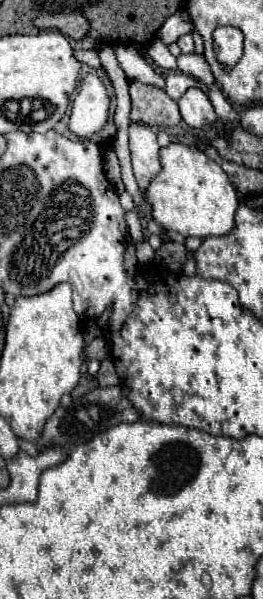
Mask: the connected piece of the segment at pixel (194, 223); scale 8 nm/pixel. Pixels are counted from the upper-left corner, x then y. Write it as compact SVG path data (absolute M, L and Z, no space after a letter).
M170 144L160 150L160 160L162 160L162 172L152 180L148 186L148 200L154 208L154 220L162 224L166 230L174 230L182 236L196 236L200 240L208 236L226 236L234 230L236 224L236 210L240 206L240 196L234 190L232 182L228 180L226 172L210 160L202 150L194 146L184 146L184 144Z

